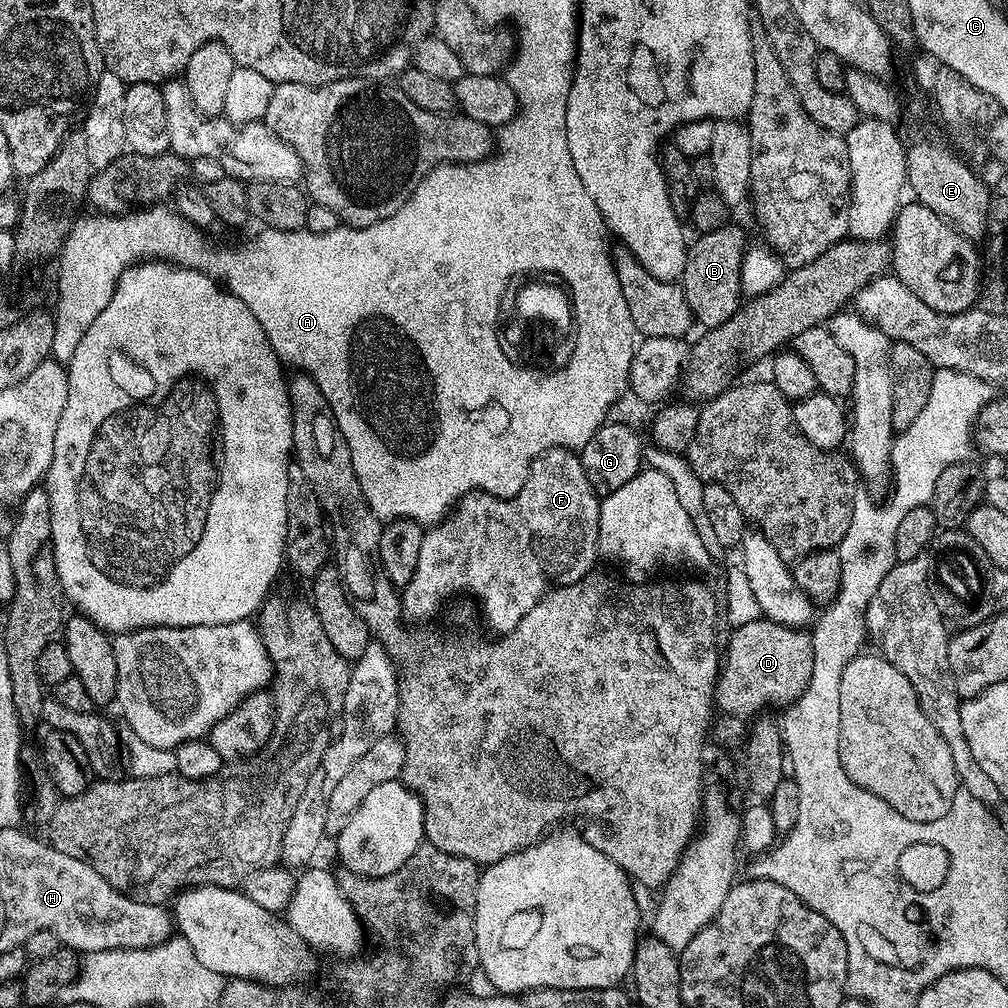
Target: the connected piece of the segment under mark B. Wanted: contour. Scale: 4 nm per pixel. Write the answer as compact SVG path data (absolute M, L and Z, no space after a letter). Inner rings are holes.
M729 222L718 230L699 233L695 238L696 241L688 244L682 287L692 311L693 321L697 325L704 324L705 329L717 328L742 307L740 271L746 247L744 232L735 222Z

